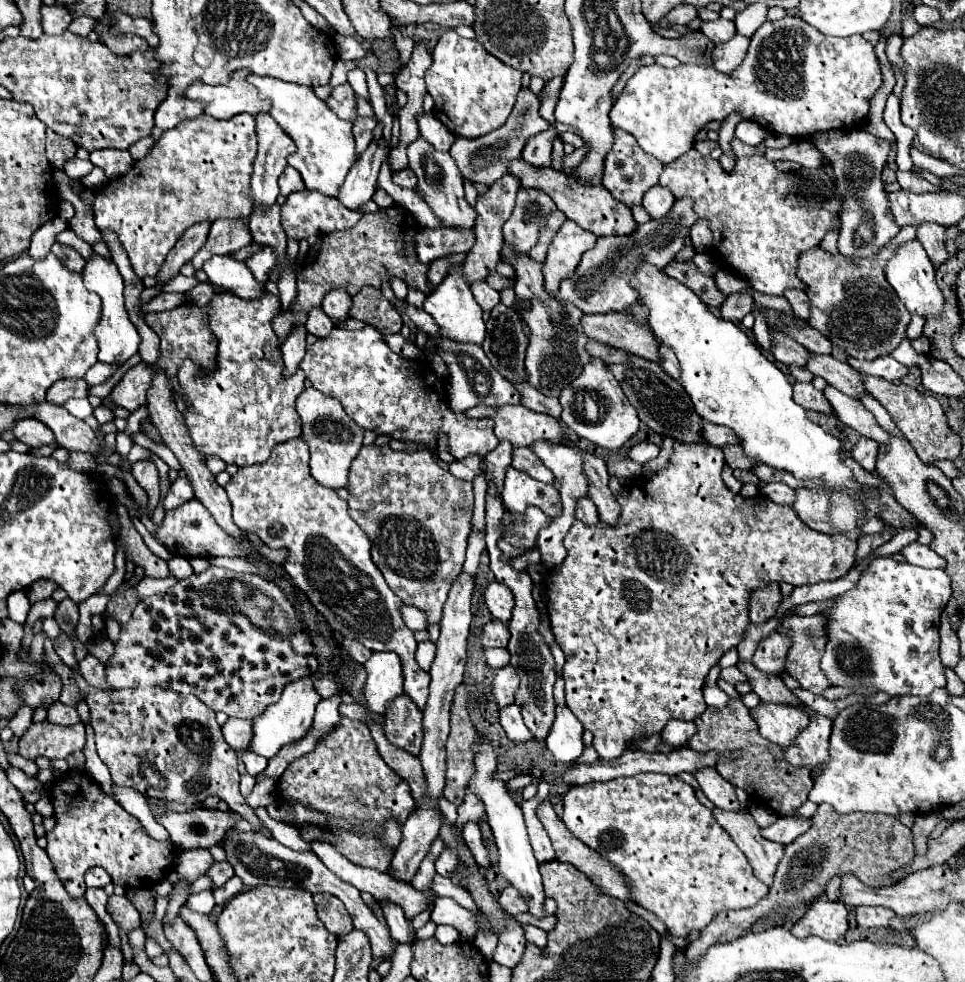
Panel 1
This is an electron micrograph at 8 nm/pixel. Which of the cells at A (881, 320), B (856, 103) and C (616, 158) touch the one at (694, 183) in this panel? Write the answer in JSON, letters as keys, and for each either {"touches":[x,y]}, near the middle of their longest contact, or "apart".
{"A":{"touches":[799,264]},"B":{"touches":[679,156]},"C":{"touches":[660,173]}}

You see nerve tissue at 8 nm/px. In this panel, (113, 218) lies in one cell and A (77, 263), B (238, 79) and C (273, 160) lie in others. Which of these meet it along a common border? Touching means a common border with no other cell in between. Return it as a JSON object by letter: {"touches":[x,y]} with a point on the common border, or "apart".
{"A":"apart","B":{"touches":[228,118]},"C":{"touches":[253,162]}}

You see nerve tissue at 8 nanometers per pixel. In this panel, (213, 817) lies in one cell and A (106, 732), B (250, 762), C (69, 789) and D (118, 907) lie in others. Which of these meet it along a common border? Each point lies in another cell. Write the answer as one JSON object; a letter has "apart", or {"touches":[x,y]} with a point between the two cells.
{"A":{"touches":[236,812]},"B":"apart","C":{"touches":[174,843]},"D":"apart"}

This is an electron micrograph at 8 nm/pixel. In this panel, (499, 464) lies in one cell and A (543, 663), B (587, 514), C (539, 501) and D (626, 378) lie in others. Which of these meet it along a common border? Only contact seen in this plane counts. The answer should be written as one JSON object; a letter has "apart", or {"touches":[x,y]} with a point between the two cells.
{"A":{"touches":[495,485]},"B":"apart","C":{"touches":[504,479]},"D":"apart"}

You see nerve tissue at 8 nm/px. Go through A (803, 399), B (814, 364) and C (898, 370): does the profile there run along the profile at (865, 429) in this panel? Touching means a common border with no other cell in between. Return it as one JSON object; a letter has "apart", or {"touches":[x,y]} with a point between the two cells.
{"A":{"touches":[827,400]},"B":{"touches":[842,391]},"C":"apart"}

